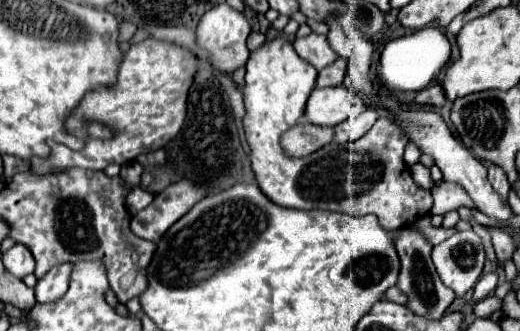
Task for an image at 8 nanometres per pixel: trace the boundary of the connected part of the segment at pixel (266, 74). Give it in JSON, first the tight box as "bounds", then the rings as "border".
{"bounds":[244,37,432,231],"border":[[[276,37],[264,43],[264,49],[250,53],[244,85],[244,131],[260,191],[272,203],[286,209],[328,209],[352,217],[372,213],[386,231],[402,229],[428,215],[432,209],[432,193],[414,183],[402,159],[408,139],[384,115],[354,143],[336,143],[336,149],[318,149],[306,157],[288,157],[284,153],[280,137],[302,121],[308,97],[316,87],[316,77],[318,71],[300,59],[292,43],[284,37]]]}

